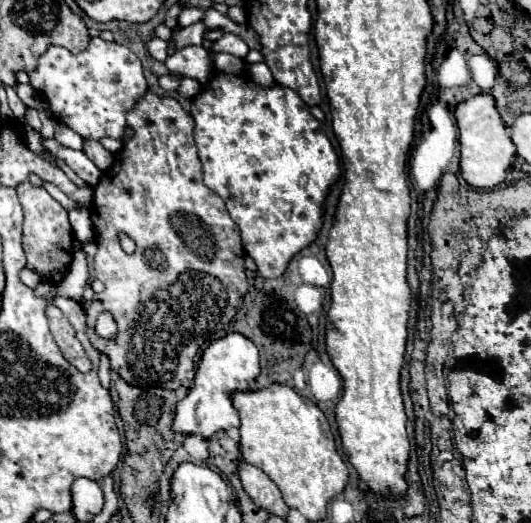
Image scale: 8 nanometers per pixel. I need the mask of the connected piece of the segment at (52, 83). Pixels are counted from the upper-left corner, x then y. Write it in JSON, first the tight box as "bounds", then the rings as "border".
{"bounds":[27,38,147,140],"border":[[[93,38],[85,52],[79,52],[77,56],[71,54],[67,48],[51,44],[43,56],[39,56],[37,68],[33,72],[27,72],[31,88],[37,92],[37,96],[47,102],[53,118],[57,122],[63,122],[73,132],[77,132],[85,140],[101,140],[105,136],[119,138],[125,128],[125,116],[129,110],[137,106],[137,100],[145,96],[147,92],[147,80],[143,76],[143,68],[139,58],[123,44],[117,42],[105,42],[101,38]]]}

